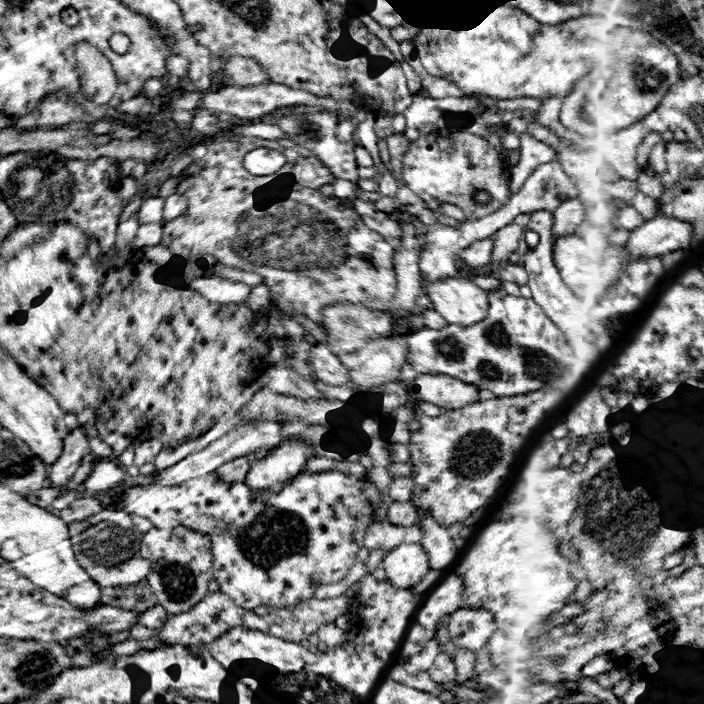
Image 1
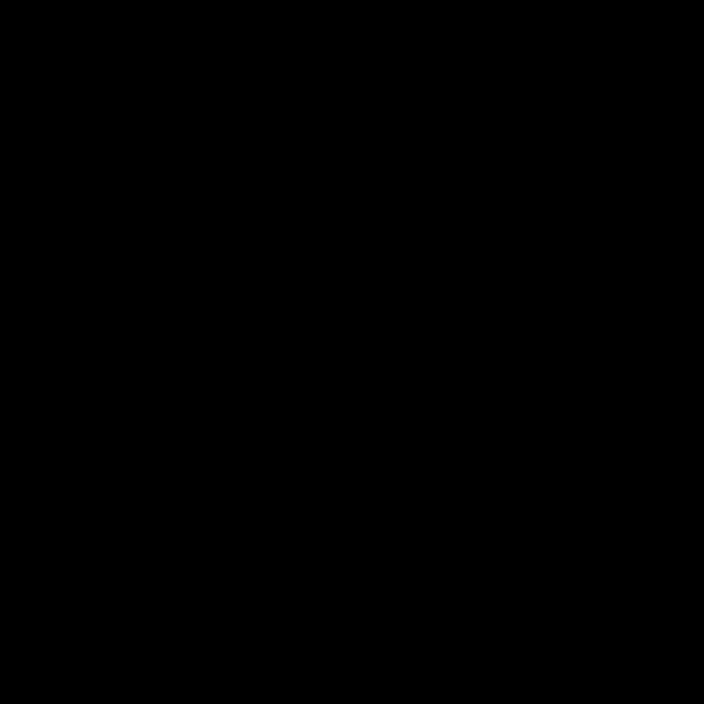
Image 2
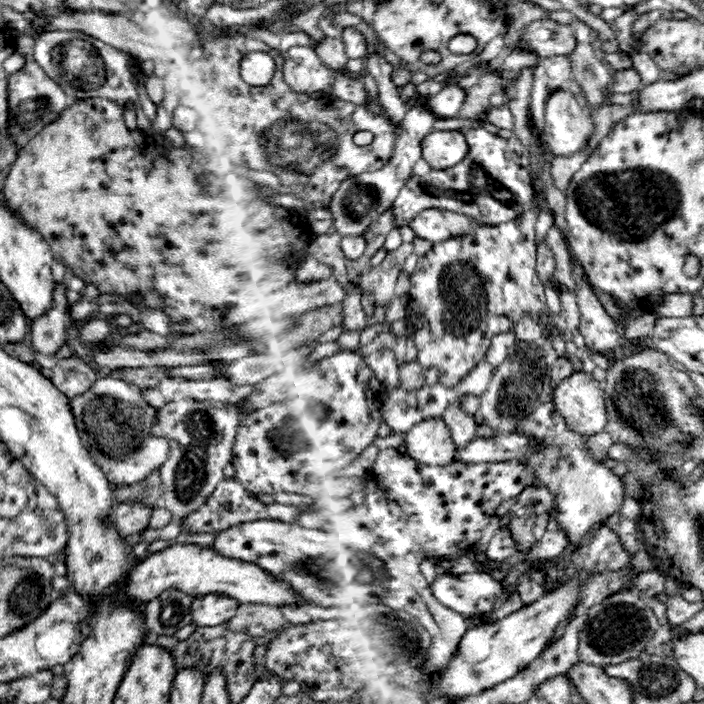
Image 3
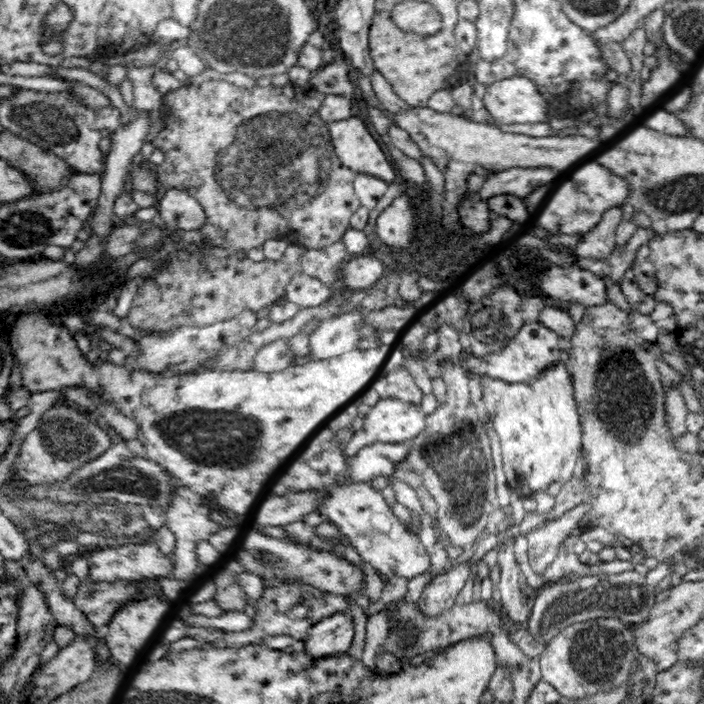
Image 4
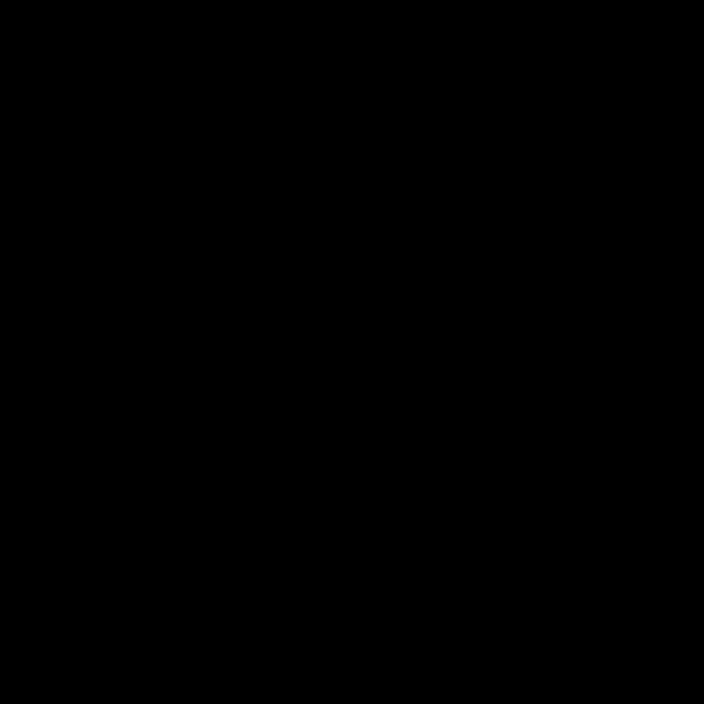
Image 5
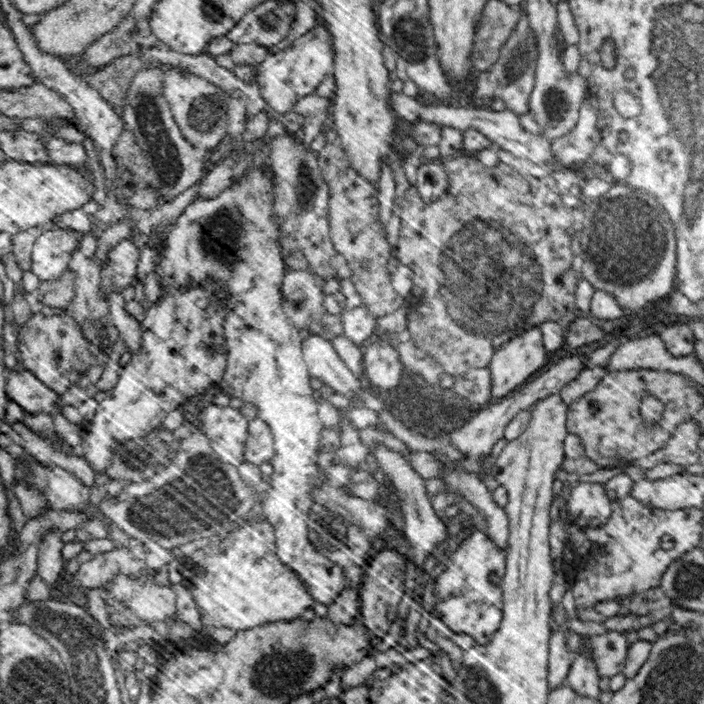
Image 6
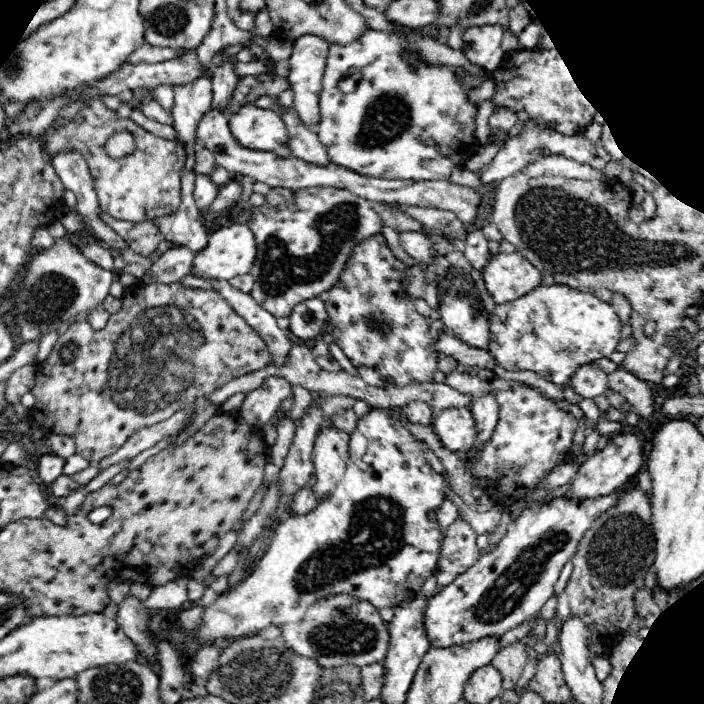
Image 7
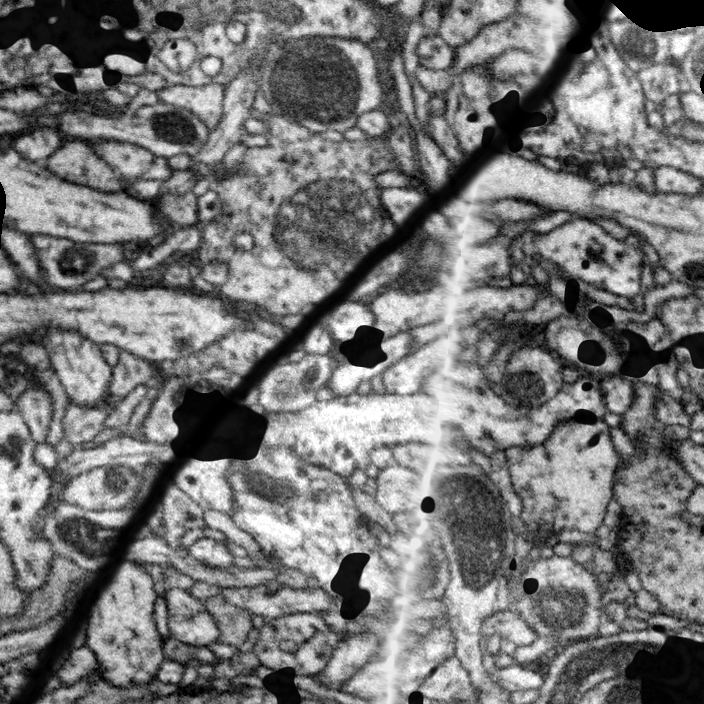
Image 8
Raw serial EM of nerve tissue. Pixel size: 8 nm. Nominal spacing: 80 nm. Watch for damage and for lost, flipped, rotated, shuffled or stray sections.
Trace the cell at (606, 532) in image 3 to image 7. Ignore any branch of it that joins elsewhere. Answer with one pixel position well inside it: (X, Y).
(579, 234)

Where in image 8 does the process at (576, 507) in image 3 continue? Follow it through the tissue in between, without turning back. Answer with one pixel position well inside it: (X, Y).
(565, 486)

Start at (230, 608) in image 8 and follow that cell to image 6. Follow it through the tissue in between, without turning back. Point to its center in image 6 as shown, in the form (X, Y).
(56, 294)

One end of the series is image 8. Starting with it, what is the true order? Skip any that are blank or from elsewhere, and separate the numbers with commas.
8, 6, 4, 7, 1, 3

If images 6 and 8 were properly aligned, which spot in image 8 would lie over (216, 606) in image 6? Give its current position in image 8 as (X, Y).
(583, 520)

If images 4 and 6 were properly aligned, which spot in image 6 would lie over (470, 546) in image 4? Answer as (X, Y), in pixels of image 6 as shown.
(118, 522)

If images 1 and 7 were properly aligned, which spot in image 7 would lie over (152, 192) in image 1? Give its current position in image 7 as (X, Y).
(37, 452)

